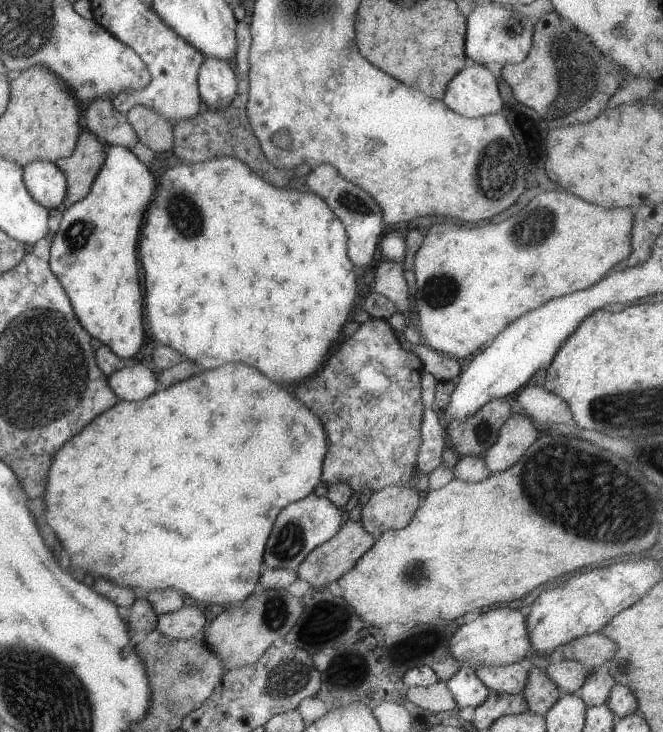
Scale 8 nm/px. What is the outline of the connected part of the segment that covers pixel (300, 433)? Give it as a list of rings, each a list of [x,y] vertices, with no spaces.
[[[223,364],[215,370],[205,370],[169,388],[158,388],[153,394],[138,401],[118,400],[106,411],[94,416],[77,434],[67,439],[51,457],[45,479],[45,508],[43,520],[61,538],[61,546],[71,558],[71,568],[93,572],[93,576],[107,574],[107,580],[118,587],[137,586],[145,592],[153,589],[173,589],[195,602],[231,607],[253,592],[258,581],[265,540],[269,536],[273,518],[281,508],[313,492],[320,480],[322,460],[327,450],[325,434],[319,418],[303,408],[285,388],[277,386],[261,372],[245,364]]]

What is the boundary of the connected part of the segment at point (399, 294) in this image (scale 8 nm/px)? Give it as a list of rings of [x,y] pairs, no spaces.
[[[385,260],[374,274],[373,293],[388,298],[398,312],[405,313],[409,304],[409,288],[401,263]]]

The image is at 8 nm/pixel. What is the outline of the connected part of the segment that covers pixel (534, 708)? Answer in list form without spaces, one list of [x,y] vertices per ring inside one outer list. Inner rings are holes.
[[[537,666],[528,671],[526,685],[521,694],[529,711],[544,716],[549,707],[561,698],[564,692],[557,688],[557,685],[546,675],[545,670]]]

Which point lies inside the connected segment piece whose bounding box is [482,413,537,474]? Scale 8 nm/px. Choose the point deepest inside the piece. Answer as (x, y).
(516, 433)

